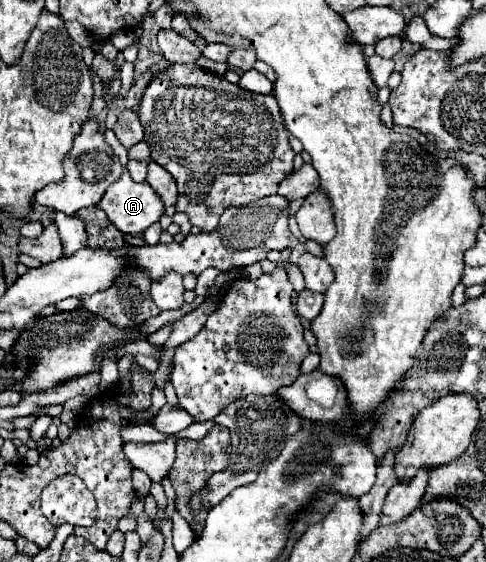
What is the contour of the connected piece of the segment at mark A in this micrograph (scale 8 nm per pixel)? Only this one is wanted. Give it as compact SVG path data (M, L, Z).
M126 169L122 177L108 187L98 207L122 233L142 233L164 215L160 195L148 183L134 183Z

